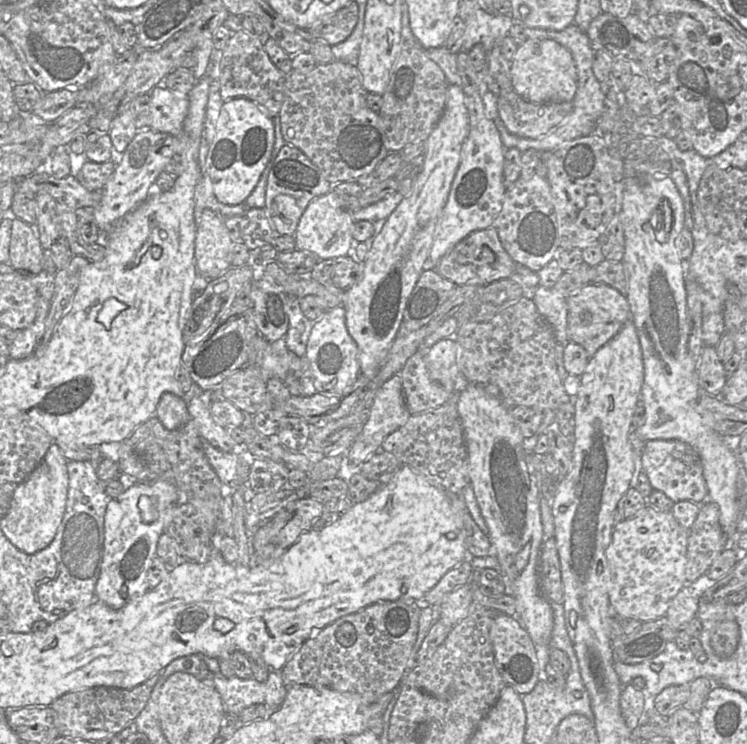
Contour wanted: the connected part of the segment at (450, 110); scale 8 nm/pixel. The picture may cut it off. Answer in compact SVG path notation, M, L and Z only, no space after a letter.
M449 85L445 109L438 123L426 140L424 164L414 179L412 190L381 224L381 230L373 236L371 247L362 262L362 274L357 282L345 291L343 307L346 312L346 326L359 350L360 374L374 376L387 356L403 321L407 300L421 273L432 268L429 253L434 233L442 210L446 204L451 184L460 162L463 144L469 133L469 113L461 85Z

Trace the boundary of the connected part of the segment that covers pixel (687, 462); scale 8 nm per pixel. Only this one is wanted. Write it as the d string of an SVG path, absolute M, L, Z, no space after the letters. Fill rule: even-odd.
M676 439L649 440L645 443L641 464L652 488L663 492L674 503L688 500L701 505L708 500L701 459L689 444Z

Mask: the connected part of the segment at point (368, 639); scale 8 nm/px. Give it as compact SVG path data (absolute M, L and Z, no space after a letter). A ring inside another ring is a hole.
M418 600L385 601L371 604L364 609L345 615L306 640L281 669L286 683L319 685L333 690L357 694L362 701L374 703L387 692L392 692L408 672L406 667L417 639L421 609Z

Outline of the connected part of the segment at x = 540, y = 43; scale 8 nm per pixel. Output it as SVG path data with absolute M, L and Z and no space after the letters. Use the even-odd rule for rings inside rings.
M527 39L511 61L512 85L517 94L533 103L572 102L577 90L577 69L568 49L552 39Z

